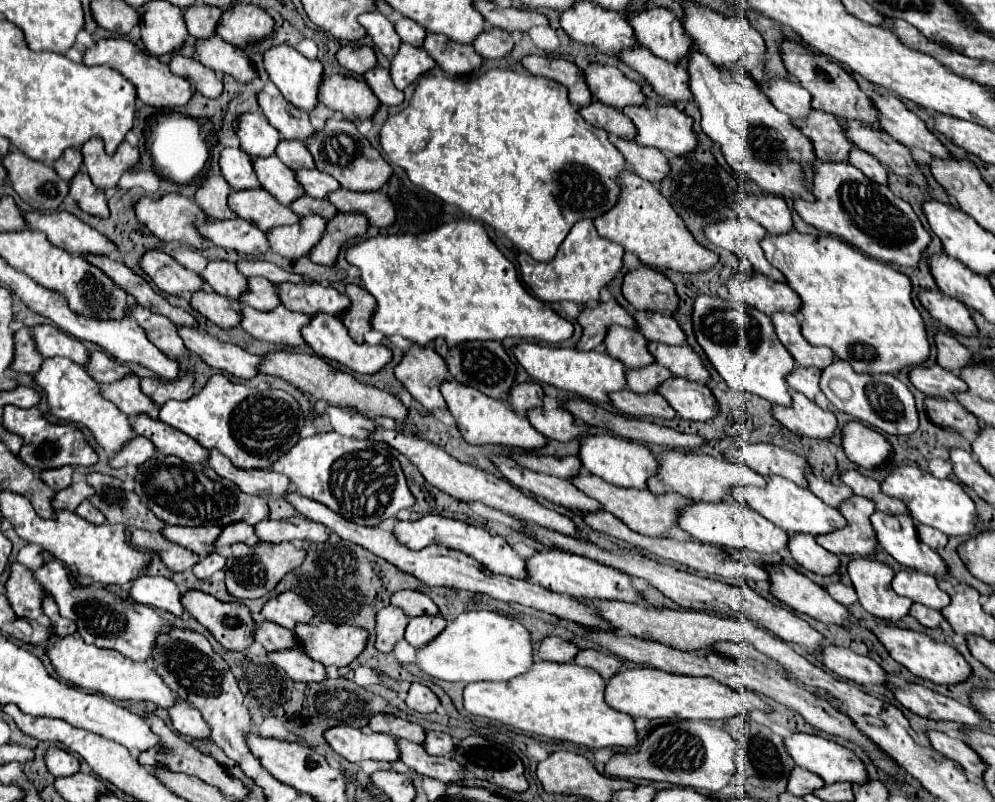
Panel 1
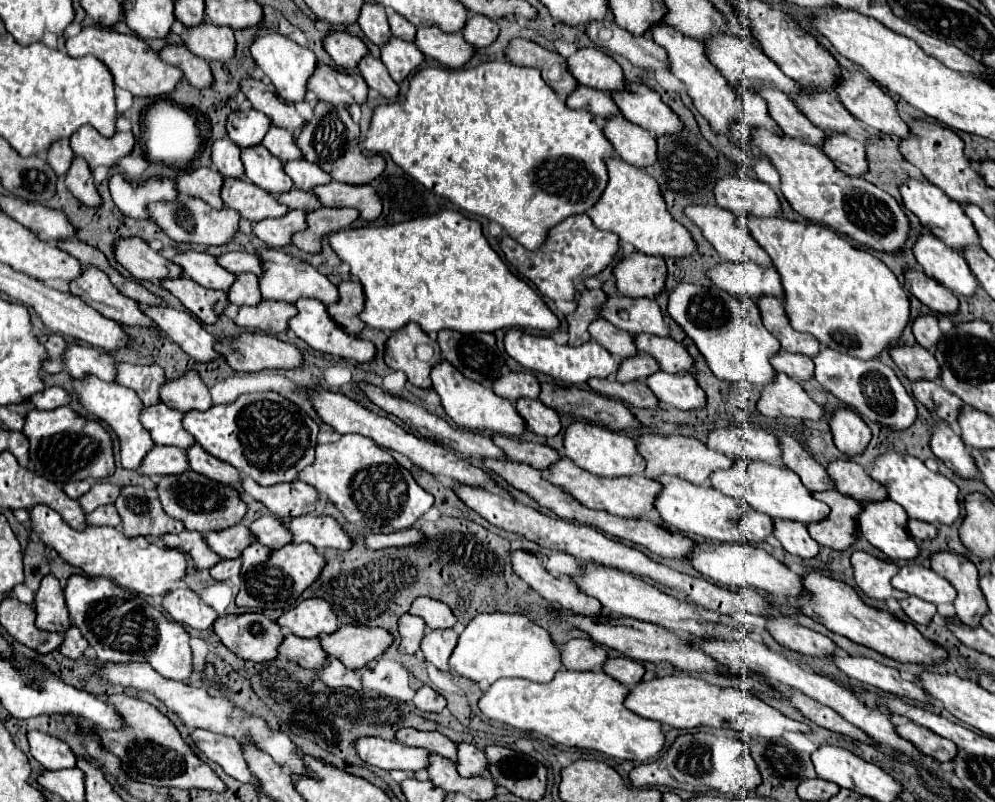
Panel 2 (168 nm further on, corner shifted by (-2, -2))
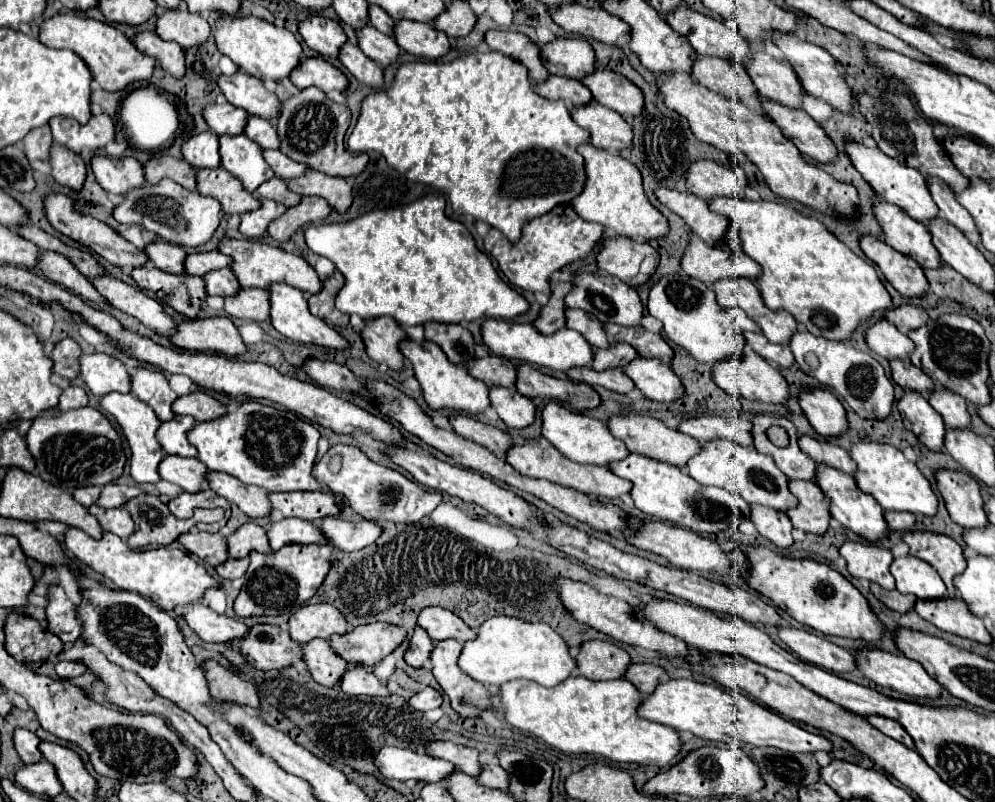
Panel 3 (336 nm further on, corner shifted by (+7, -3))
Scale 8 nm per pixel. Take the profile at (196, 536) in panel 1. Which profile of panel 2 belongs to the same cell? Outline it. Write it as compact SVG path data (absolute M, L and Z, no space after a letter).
M239 523L229 527L227 531L205 533L205 539L209 547L217 551L217 555L221 555L223 559L237 559L241 557L241 551L255 541L255 535L249 531L247 525Z

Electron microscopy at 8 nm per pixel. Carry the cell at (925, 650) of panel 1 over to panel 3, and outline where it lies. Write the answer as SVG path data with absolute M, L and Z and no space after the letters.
M746 546L744 554L748 554L748 560L752 564L752 570L746 578L750 588L770 598L776 606L786 610L796 622L810 626L826 636L864 640L866 644L874 644L880 640L884 624L872 612L868 600L840 572L824 564L818 564L812 558L786 558L762 546Z

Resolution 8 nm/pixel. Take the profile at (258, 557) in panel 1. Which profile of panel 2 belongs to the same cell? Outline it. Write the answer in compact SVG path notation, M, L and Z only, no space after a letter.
M251 543L243 555L241 555L243 567L241 567L241 577L243 585L237 595L237 605L247 607L247 609L289 609L301 593L313 585L323 567L325 567L325 557L317 553L317 549L311 543L293 543L281 549L269 549L261 543Z

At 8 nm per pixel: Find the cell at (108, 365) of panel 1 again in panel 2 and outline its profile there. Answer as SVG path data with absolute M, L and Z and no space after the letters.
M117 365L117 383L133 389L141 401L151 407L161 403L159 389L165 385L165 371L159 365Z

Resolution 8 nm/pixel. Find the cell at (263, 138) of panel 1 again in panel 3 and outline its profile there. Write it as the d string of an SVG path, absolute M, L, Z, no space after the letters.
M220 102L204 108L204 118L218 136L240 136L244 134L244 124L248 124L248 114L230 102Z

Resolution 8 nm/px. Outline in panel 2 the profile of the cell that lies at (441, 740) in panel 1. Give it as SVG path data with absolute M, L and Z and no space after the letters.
M461 743L461 745L459 745L457 771L461 771L461 775L465 775L465 777L487 775L487 773L489 773L489 759L487 759L485 751L477 749L475 745Z

